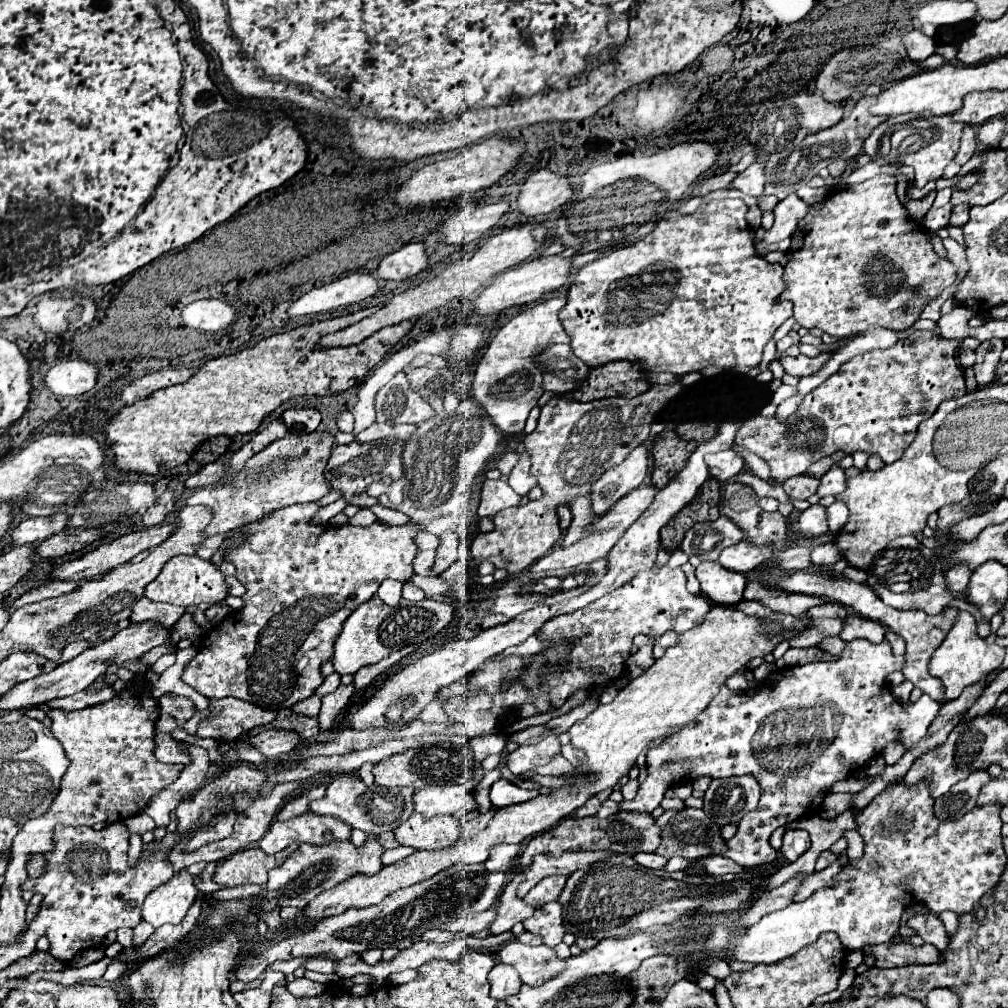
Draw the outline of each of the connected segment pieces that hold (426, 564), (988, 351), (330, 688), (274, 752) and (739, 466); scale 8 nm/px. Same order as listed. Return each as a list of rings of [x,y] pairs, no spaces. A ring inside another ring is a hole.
[[[435,550],[419,552],[419,556],[413,560],[413,570],[415,570],[415,574],[419,574],[419,576],[431,576],[429,568],[431,568],[433,562],[435,562]]]
[[[993,338],[993,340],[981,342],[981,346],[975,350],[977,360],[973,364],[973,370],[975,370],[975,380],[979,386],[989,386],[993,382],[995,368],[999,364],[999,356],[1003,348],[1005,348],[1005,342],[999,338]]]
[[[334,672],[324,679],[323,683],[315,691],[315,694],[317,694],[317,696],[323,697],[326,694],[334,692],[340,684],[341,676]]]
[[[265,730],[247,738],[247,744],[255,746],[265,758],[279,758],[281,754],[291,752],[299,744],[299,736],[295,732],[285,730]]]
[[[723,450],[705,456],[709,474],[721,482],[737,476],[743,470],[743,458],[735,450]]]

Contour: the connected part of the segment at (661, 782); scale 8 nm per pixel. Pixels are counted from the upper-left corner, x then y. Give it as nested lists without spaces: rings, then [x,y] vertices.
[[[851,640],[845,644],[837,660],[817,660],[803,666],[795,666],[785,672],[775,672],[771,678],[765,680],[765,686],[753,696],[735,694],[727,686],[723,686],[721,692],[709,702],[709,706],[695,720],[691,720],[677,736],[649,750],[647,778],[639,785],[633,800],[619,802],[619,810],[652,812],[660,805],[665,792],[671,786],[681,784],[683,780],[695,780],[699,776],[728,778],[753,774],[761,784],[761,800],[757,810],[745,814],[737,826],[737,834],[727,840],[725,850],[713,852],[711,856],[731,858],[743,868],[771,864],[777,852],[769,844],[769,836],[785,822],[797,820],[807,812],[813,814],[815,794],[821,806],[823,796],[827,794],[833,782],[849,778],[871,758],[879,756],[889,742],[901,742],[905,748],[911,748],[927,734],[929,724],[937,716],[937,702],[929,696],[921,696],[921,700],[911,706],[899,704],[891,696],[891,692],[887,692],[885,686],[887,674],[901,670],[903,662],[903,656],[893,656],[887,640],[883,640],[881,644],[871,644],[867,640]]]

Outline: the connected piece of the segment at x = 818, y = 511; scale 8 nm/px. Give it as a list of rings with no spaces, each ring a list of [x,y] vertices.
[[[815,504],[815,506],[807,508],[805,512],[801,512],[801,516],[799,516],[799,530],[801,530],[801,534],[807,534],[807,536],[827,534],[827,530],[829,530],[827,508],[821,506],[821,504]]]

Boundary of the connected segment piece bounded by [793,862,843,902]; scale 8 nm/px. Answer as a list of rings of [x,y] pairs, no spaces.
[[[835,862],[833,866],[829,866],[829,868],[825,868],[825,870],[815,871],[808,875],[799,888],[797,888],[797,892],[795,892],[795,896],[793,896],[793,902],[803,902],[803,900],[807,900],[813,892],[831,886],[831,884],[833,884],[833,878],[839,874],[841,868],[843,868],[843,866],[841,866],[839,862]]]

